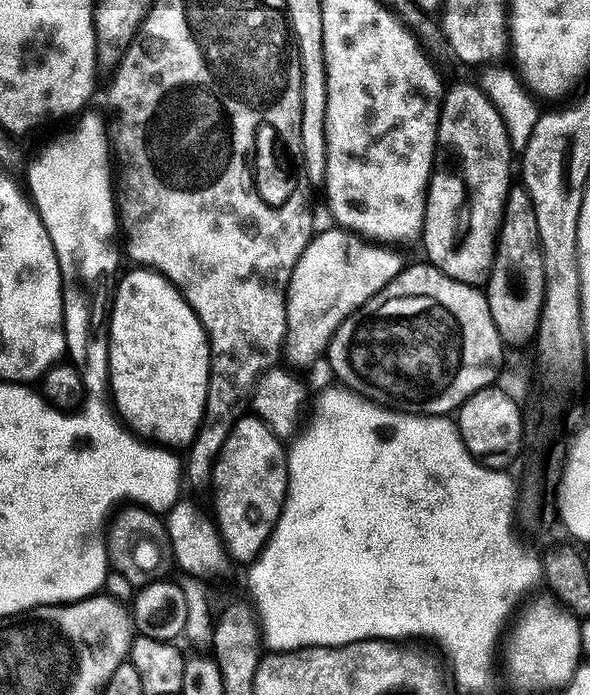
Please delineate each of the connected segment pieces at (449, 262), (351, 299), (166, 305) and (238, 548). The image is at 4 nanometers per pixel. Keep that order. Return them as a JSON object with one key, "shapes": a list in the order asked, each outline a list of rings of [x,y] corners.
{"shapes":[[[[472,82],[472,84],[456,84],[453,88],[451,85],[445,91],[444,101],[440,107],[440,125],[436,135],[436,163],[432,165],[432,177],[428,183],[428,197],[426,198],[426,210],[424,211],[424,231],[420,240],[421,245],[424,244],[424,250],[427,254],[425,257],[429,263],[442,270],[448,277],[454,278],[455,281],[477,286],[483,285],[487,281],[489,271],[492,269],[493,254],[496,253],[496,235],[500,233],[500,223],[504,217],[508,190],[514,184],[512,172],[514,176],[514,153],[508,141],[508,131],[498,114],[498,110],[494,110],[490,98],[481,90],[479,83],[476,82]]],[[[339,226],[331,227],[313,235],[290,274],[282,356],[293,369],[308,368],[319,356],[321,359],[345,318],[374,298],[406,264],[391,247],[369,242]]],[[[139,266],[131,269],[124,277],[119,277],[110,300],[110,319],[107,321],[109,364],[106,367],[107,383],[112,383],[112,396],[116,399],[115,411],[121,421],[135,435],[148,442],[180,450],[191,445],[206,406],[208,389],[208,335],[198,322],[194,310],[184,301],[180,289],[152,271]]],[[[246,414],[230,430],[230,438],[212,466],[212,508],[229,557],[251,562],[268,544],[284,509],[288,493],[288,454],[281,437],[275,436],[255,414]]]]}

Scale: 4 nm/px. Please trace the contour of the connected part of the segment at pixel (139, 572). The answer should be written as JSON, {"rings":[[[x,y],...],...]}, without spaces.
{"rings":[[[143,506],[124,507],[111,517],[106,528],[106,551],[111,571],[130,578],[133,586],[143,586],[167,577],[168,567],[172,568],[174,561],[165,521],[157,513],[149,512]]]}

